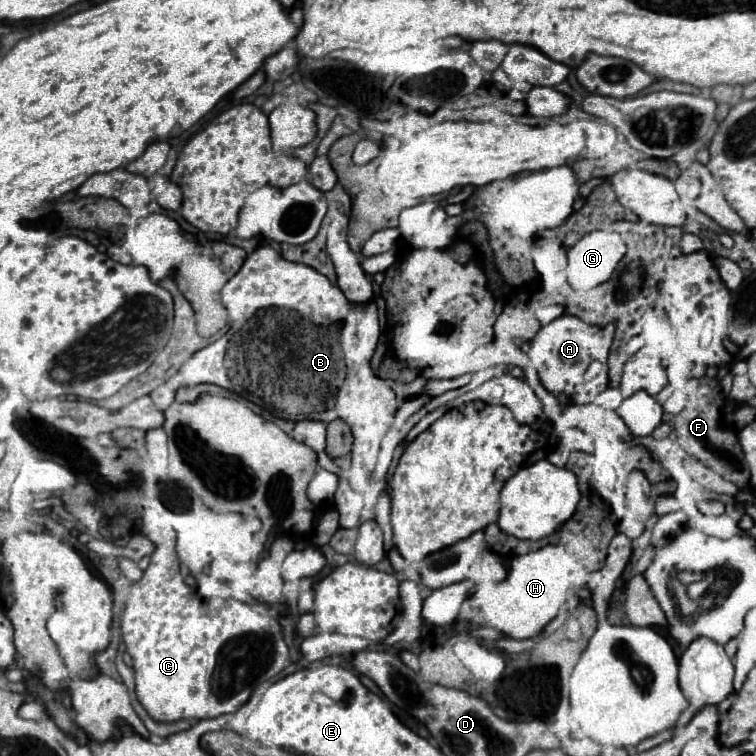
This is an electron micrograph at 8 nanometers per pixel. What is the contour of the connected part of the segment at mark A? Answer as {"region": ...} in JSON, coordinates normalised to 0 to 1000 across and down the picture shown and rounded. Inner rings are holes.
{"region":[[[745,415],[729,429],[718,431],[708,447],[702,450],[702,463],[697,466],[700,476],[710,487],[713,503],[718,513],[731,521],[739,532],[745,534],[779,534],[787,529],[792,519],[803,513],[803,471],[806,471],[806,458],[811,452],[811,429],[800,434],[779,431],[769,426],[761,418]],[[782,479],[792,479],[795,489],[790,497],[784,497],[782,505],[774,505],[774,495],[782,484]]]}

